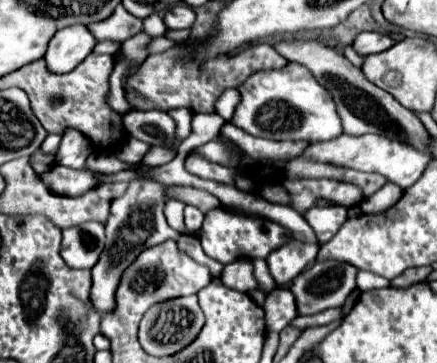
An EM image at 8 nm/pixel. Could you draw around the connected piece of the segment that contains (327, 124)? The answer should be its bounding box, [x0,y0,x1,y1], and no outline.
[231,62,343,142]

